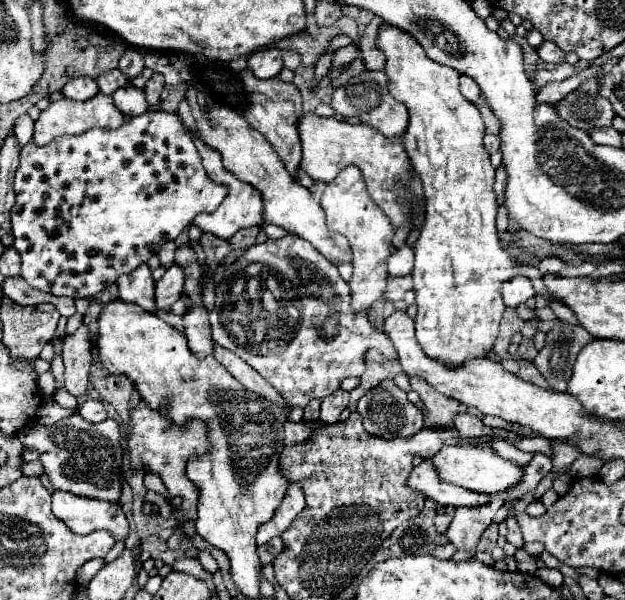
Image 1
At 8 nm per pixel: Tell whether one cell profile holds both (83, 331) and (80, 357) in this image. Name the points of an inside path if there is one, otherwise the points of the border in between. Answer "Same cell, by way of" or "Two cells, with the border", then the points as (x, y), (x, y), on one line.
Same cell, by way of (78, 345)

